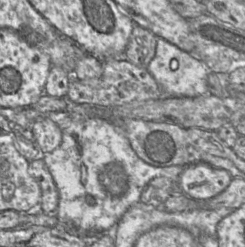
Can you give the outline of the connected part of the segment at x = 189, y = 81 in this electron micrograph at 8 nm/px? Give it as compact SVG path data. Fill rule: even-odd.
M157 38L155 55L146 70L169 97L198 97L208 93L209 70L204 62L162 38Z

